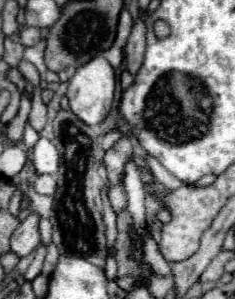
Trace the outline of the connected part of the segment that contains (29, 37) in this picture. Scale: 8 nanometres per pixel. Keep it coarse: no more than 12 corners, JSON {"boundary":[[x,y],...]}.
{"boundary":[[24,27],[20,43],[30,47],[40,41],[40,29]]}

